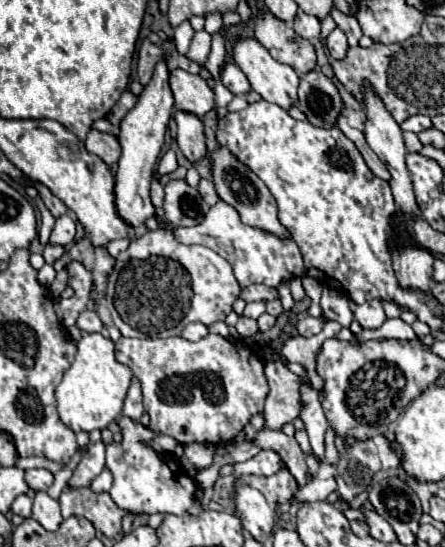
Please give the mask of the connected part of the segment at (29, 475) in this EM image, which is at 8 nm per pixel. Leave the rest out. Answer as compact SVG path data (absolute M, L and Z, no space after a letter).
M27 470L25 472L25 482L29 484L29 488L37 490L47 490L53 484L53 474L49 470Z

